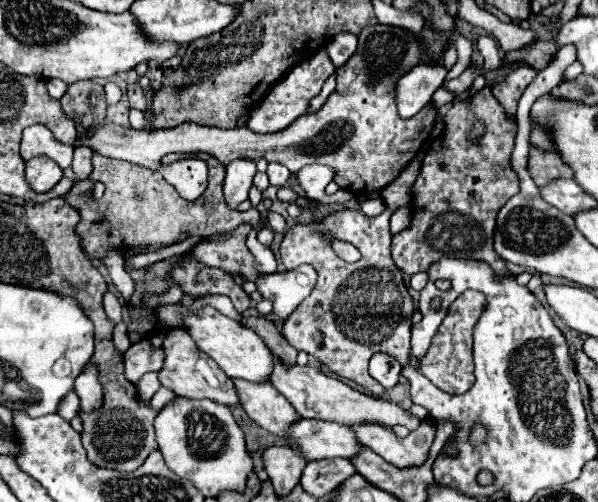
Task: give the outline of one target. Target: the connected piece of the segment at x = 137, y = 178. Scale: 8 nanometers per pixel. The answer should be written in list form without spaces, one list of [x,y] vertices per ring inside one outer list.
[[[93,152],[93,156],[91,156],[91,162],[93,162],[93,172],[91,172],[91,176],[87,178],[87,180],[83,180],[83,182],[75,182],[73,184],[73,192],[75,192],[75,198],[79,198],[79,200],[83,200],[83,194],[85,192],[89,192],[91,190],[91,186],[93,186],[93,180],[101,180],[103,184],[105,184],[105,196],[101,198],[101,200],[83,200],[83,202],[79,202],[75,208],[77,208],[77,212],[79,212],[79,216],[81,216],[81,220],[79,220],[79,224],[77,224],[77,228],[75,228],[75,232],[77,232],[77,236],[81,238],[81,246],[83,246],[83,250],[87,252],[87,256],[89,258],[93,258],[93,260],[99,260],[99,262],[105,262],[105,256],[107,256],[107,252],[113,248],[113,250],[119,250],[121,254],[127,254],[127,252],[133,252],[133,254],[145,254],[145,252],[159,252],[159,250],[163,250],[163,248],[167,248],[167,246],[173,246],[173,244],[177,244],[177,238],[181,236],[181,234],[187,234],[187,236],[199,236],[199,238],[207,238],[207,236],[211,236],[211,234],[215,234],[215,232],[225,232],[225,230],[231,230],[231,228],[237,228],[239,226],[239,222],[247,222],[247,224],[251,224],[251,226],[265,226],[265,220],[261,218],[261,214],[259,214],[259,210],[251,210],[251,212],[235,212],[235,210],[229,210],[227,208],[227,204],[225,204],[225,200],[223,200],[223,190],[221,190],[221,186],[223,186],[223,178],[225,178],[225,166],[221,166],[213,156],[207,156],[207,154],[203,154],[203,160],[207,162],[207,168],[209,168],[209,184],[207,184],[207,190],[197,198],[197,200],[193,200],[193,202],[189,202],[189,200],[185,200],[185,198],[181,198],[177,192],[175,192],[175,188],[165,180],[165,178],[161,178],[161,174],[159,174],[159,170],[151,170],[151,168],[145,168],[145,166],[139,166],[139,164],[133,164],[133,162],[123,162],[123,160],[115,160],[115,158],[107,158],[107,156],[101,156],[99,152]]]

